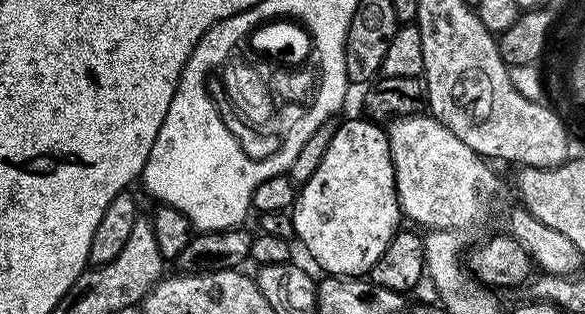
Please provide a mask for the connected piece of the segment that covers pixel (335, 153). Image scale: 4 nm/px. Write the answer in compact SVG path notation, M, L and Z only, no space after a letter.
M368 117L361 119L349 119L342 127L338 126L331 137L331 145L327 145L327 153L323 153L323 161L319 161L319 169L311 176L311 181L300 184L297 198L291 208L291 216L294 223L294 233L296 242L301 242L305 246L305 251L325 270L326 276L330 275L359 275L368 276L369 270L379 261L379 256L383 254L383 249L397 234L403 223L401 206L397 200L397 186L395 185L395 169L391 161L391 149L389 148L389 137L386 128L380 122L374 121Z

